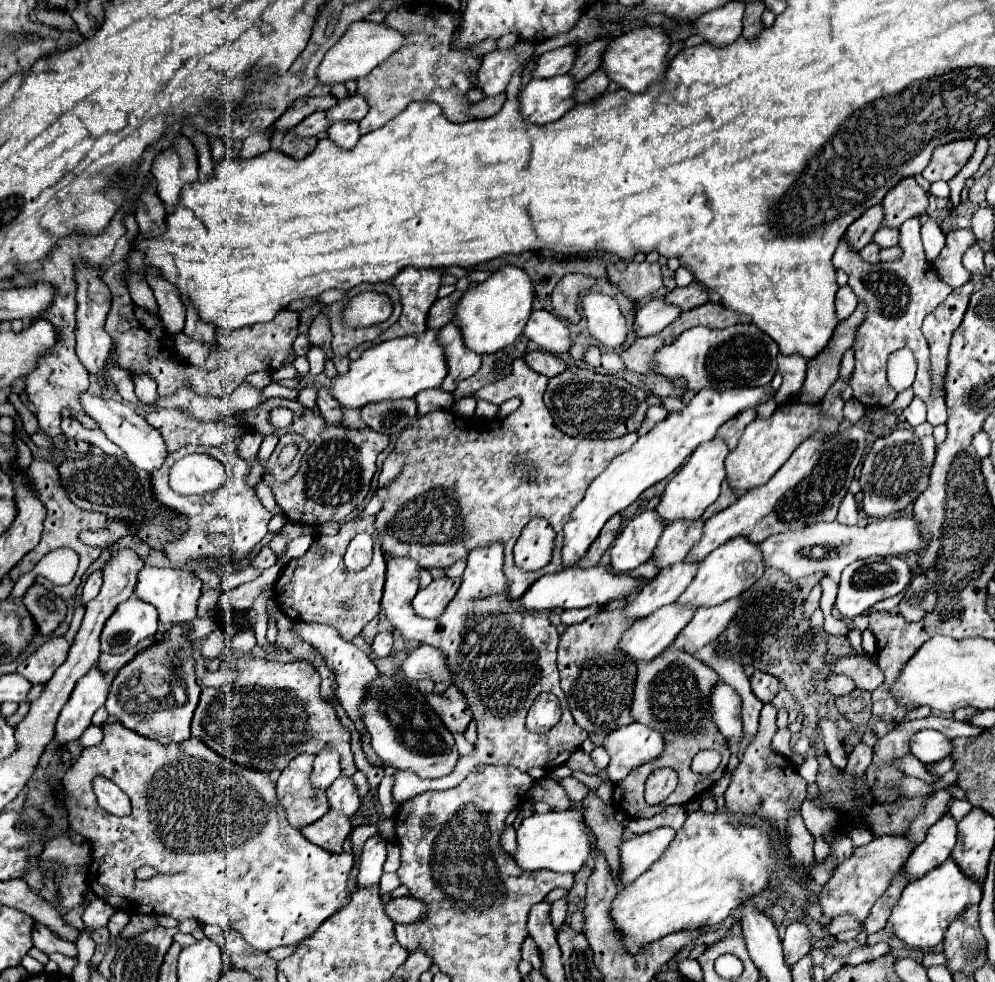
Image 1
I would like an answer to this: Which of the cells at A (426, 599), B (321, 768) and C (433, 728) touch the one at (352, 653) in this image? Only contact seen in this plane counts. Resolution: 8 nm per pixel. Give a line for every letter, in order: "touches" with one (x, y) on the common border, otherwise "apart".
A: apart
B: apart
C: touches (364, 723)

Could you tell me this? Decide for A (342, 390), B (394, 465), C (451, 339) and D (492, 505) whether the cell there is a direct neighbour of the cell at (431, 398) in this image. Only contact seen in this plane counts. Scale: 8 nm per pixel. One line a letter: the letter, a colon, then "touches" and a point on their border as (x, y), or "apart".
A: touches (426, 390)
B: apart
C: touches (444, 390)
D: touches (434, 410)

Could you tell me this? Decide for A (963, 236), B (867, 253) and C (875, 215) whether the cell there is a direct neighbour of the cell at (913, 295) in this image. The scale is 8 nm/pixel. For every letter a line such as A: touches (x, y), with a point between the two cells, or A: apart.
A: touches (940, 276)
B: touches (866, 259)
C: touches (850, 244)

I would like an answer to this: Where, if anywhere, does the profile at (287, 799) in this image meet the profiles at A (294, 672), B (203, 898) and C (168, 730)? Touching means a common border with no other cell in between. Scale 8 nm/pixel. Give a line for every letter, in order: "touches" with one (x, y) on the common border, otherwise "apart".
A: touches (296, 756)
B: touches (284, 809)
C: apart

